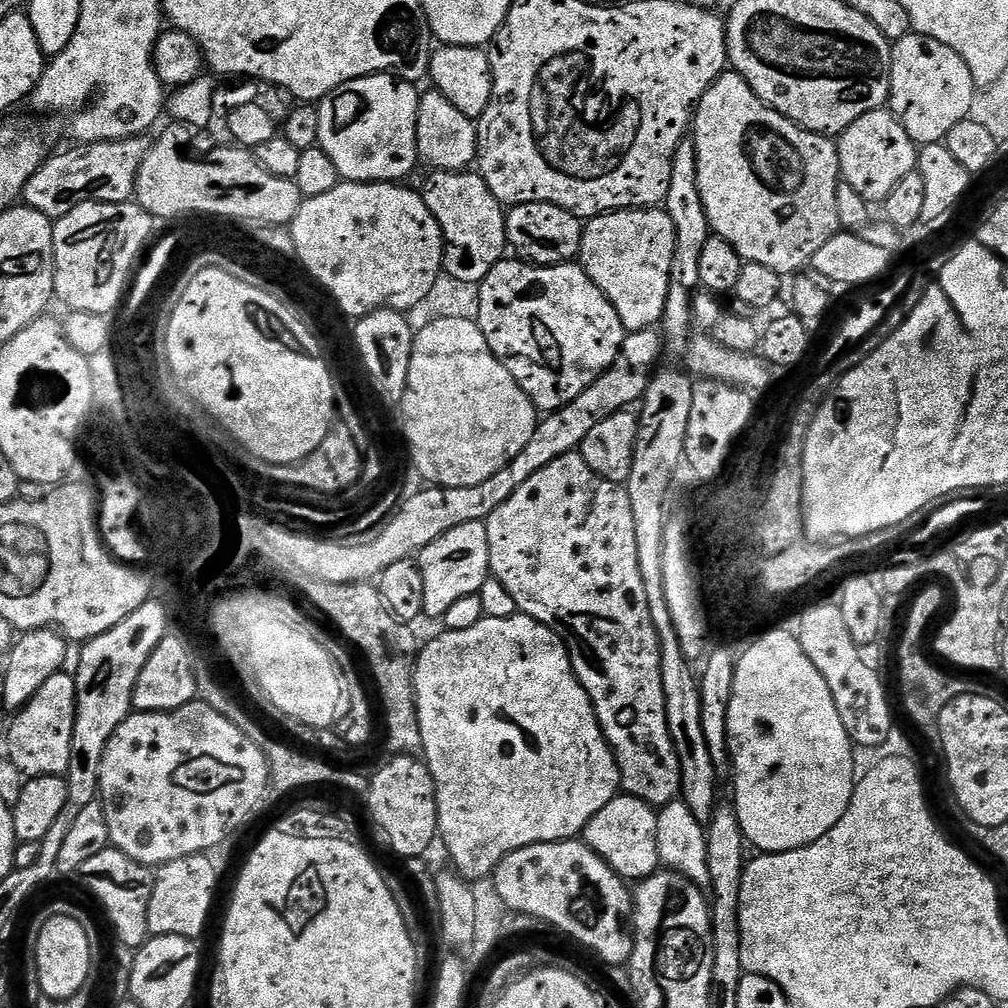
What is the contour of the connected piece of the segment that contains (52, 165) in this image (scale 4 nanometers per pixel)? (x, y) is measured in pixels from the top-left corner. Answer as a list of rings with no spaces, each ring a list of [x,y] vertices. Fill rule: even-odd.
[[[131,136],[129,140],[103,140],[93,144],[77,143],[76,148],[69,152],[60,152],[57,156],[49,155],[40,169],[28,179],[22,200],[27,207],[46,214],[48,219],[55,222],[60,217],[70,214],[74,206],[94,202],[95,204],[126,204],[136,195],[136,179],[140,173],[142,162],[146,158],[150,144],[147,139],[139,136]]]

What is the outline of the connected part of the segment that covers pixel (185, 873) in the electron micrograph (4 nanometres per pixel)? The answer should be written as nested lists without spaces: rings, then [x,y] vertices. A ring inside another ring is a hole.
[[[201,854],[178,858],[155,869],[154,890],[148,911],[148,931],[152,936],[184,936],[188,940],[199,941],[212,903],[216,900],[216,880],[218,873],[212,865],[211,855]]]

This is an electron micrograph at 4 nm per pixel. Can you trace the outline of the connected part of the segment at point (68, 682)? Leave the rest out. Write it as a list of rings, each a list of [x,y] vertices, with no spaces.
[[[67,671],[54,674],[54,678],[46,681],[46,686],[34,694],[26,707],[11,717],[12,725],[8,728],[7,759],[24,772],[25,777],[33,776],[64,776],[70,766],[70,750],[74,738],[74,718],[76,717],[76,681]]]

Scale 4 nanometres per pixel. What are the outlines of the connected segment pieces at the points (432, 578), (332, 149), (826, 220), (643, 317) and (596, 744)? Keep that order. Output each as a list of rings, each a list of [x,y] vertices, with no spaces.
[[[466,522],[466,526],[454,526],[454,530],[446,530],[442,538],[434,538],[430,546],[418,553],[418,563],[422,570],[424,616],[442,618],[446,610],[458,602],[458,598],[479,594],[482,582],[490,579],[490,542],[486,542],[484,522]]]
[[[377,74],[346,82],[319,101],[318,147],[330,154],[340,177],[371,184],[400,182],[411,174],[412,167],[418,164],[416,119],[421,93],[416,88],[407,79]]]
[[[725,70],[709,86],[706,94],[696,105],[694,139],[698,158],[698,190],[702,194],[702,206],[708,219],[709,229],[726,242],[730,242],[730,246],[734,246],[734,250],[738,250],[738,254],[746,262],[758,262],[761,266],[770,266],[770,270],[781,274],[795,274],[809,267],[814,254],[818,254],[818,250],[822,250],[822,246],[826,246],[826,242],[830,242],[830,238],[834,238],[836,233],[841,231],[842,227],[838,216],[838,188],[842,177],[840,159],[836,149],[837,141],[821,133],[801,128],[794,121],[786,119],[782,113],[775,112],[770,105],[763,104],[758,98],[758,94],[754,94],[746,77],[738,75],[734,70]]]
[[[660,206],[605,212],[603,216],[591,217],[584,224],[578,263],[594,286],[606,294],[614,310],[618,310],[625,333],[655,329],[663,321],[675,237],[674,222]]]
[[[517,614],[510,618],[485,616],[478,622],[478,626],[470,626],[470,630],[444,630],[441,633],[441,636],[434,637],[425,648],[423,645],[416,658],[416,705],[424,743],[422,759],[434,778],[440,823],[438,836],[442,844],[444,840],[444,848],[452,859],[451,867],[465,880],[475,882],[491,877],[496,867],[511,852],[520,848],[579,837],[590,820],[621,791],[620,771],[616,765],[616,755],[613,754],[604,731],[600,729],[594,706],[582,682],[578,682],[574,674],[568,647],[557,632],[534,618]]]

